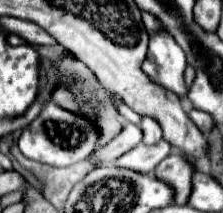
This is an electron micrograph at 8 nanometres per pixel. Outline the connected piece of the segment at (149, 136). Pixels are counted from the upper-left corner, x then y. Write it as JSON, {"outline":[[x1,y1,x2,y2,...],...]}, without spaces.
{"outline":[[143,115,143,117,141,117,141,125,139,125,139,127,143,129,143,143,153,145,153,143,161,141,161,127,159,127,159,123,157,123,153,117]]}

